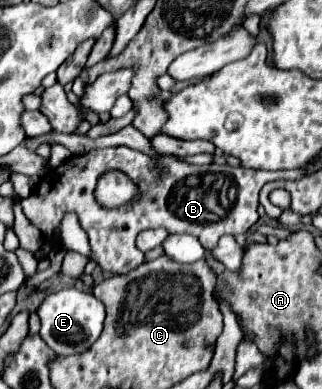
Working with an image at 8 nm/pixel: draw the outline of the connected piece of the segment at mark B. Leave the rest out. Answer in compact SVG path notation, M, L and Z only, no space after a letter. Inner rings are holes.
M108 147L108 149L94 149L84 155L72 155L68 161L64 161L60 167L48 171L34 193L26 199L22 199L22 207L26 211L26 217L32 225L36 225L44 237L48 237L54 245L60 245L58 237L58 225L66 211L74 211L80 219L82 229L90 237L90 261L94 261L104 273L112 275L126 275L134 267L140 267L145 263L144 253L136 247L136 235L146 229L164 227L168 233L190 233L194 235L206 251L210 251L222 235L240 235L246 233L256 221L258 221L258 193L260 189L274 179L302 179L302 169L292 171L254 171L254 169L242 169L242 167L230 167L230 165L188 165L176 157L162 155L158 159L152 159L140 151L134 151L130 147ZM106 171L122 171L128 175L130 181L138 183L138 195L142 199L134 199L134 203L126 203L126 207L114 207L106 209L96 203L94 189Z

